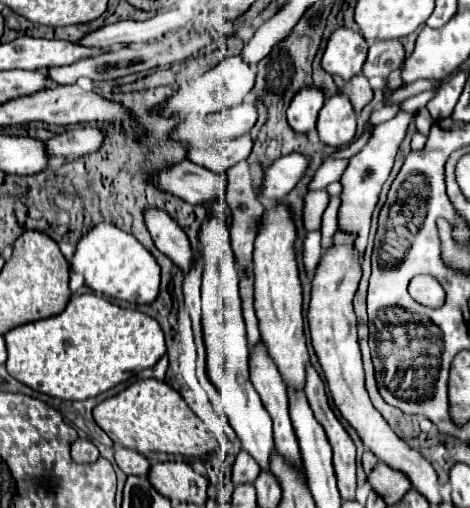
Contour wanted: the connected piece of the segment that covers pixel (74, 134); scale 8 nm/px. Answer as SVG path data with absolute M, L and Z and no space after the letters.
M78 127L78 129L68 129L62 135L44 141L44 149L50 159L58 159L58 157L64 161L80 159L100 149L102 139L104 139L104 131L96 127Z

